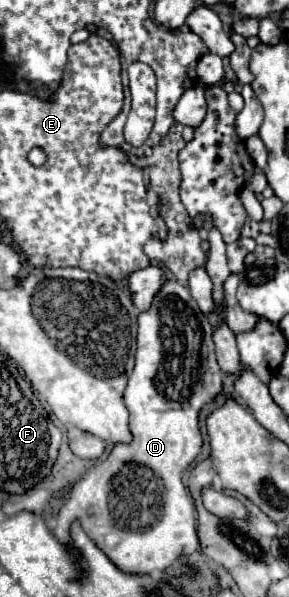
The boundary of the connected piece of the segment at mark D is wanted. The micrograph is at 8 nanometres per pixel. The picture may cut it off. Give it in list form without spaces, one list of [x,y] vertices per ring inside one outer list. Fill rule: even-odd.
[[[164,280],[160,292],[152,300],[150,310],[138,314],[136,340],[136,366],[124,392],[124,404],[130,412],[130,430],[134,440],[132,444],[116,444],[104,462],[92,466],[90,472],[72,486],[72,492],[62,510],[57,515],[47,517],[46,524],[58,542],[68,548],[68,538],[62,538],[62,530],[68,530],[72,522],[78,520],[92,542],[122,572],[144,576],[152,572],[164,572],[174,560],[200,548],[194,518],[196,508],[190,492],[186,492],[182,474],[200,454],[202,434],[198,416],[202,404],[214,400],[216,394],[222,392],[222,370],[216,364],[212,326],[208,318],[200,312],[198,304],[190,296],[190,290],[176,280]],[[166,392],[174,392],[174,400]]]

